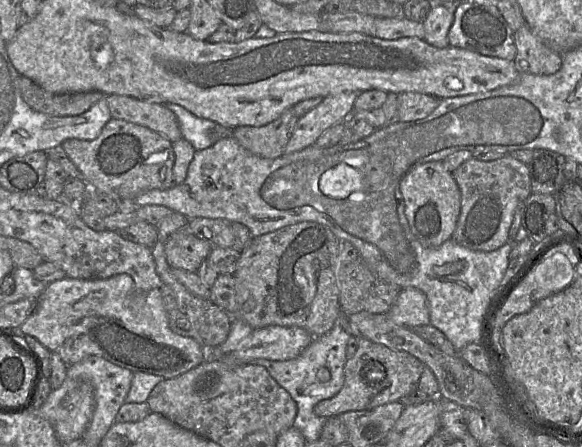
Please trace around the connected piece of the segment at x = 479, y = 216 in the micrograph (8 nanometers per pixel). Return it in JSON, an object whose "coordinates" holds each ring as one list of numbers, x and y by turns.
{"coordinates":[[504,154,493,161,476,157,459,165,452,175,461,191,461,208,452,239,459,245,476,251,493,251,509,240,514,212,532,192,527,164]]}

